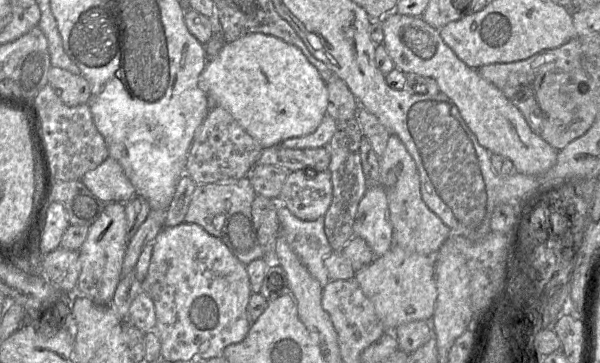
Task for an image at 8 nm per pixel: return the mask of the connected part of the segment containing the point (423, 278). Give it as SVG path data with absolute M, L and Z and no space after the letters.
M392 245L383 256L356 272L354 279L372 302L386 331L394 331L399 325L412 321L431 321L438 295L434 256L420 255Z

